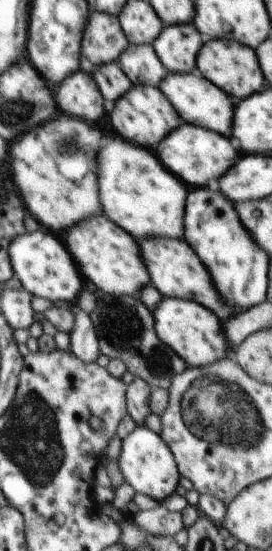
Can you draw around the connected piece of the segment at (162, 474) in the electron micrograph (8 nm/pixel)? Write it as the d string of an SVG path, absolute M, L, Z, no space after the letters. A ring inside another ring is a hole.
M147 426L135 427L125 439L122 439L118 464L125 482L137 493L143 493L157 502L171 497L179 485L181 475L171 449L161 439L160 434L151 431Z

